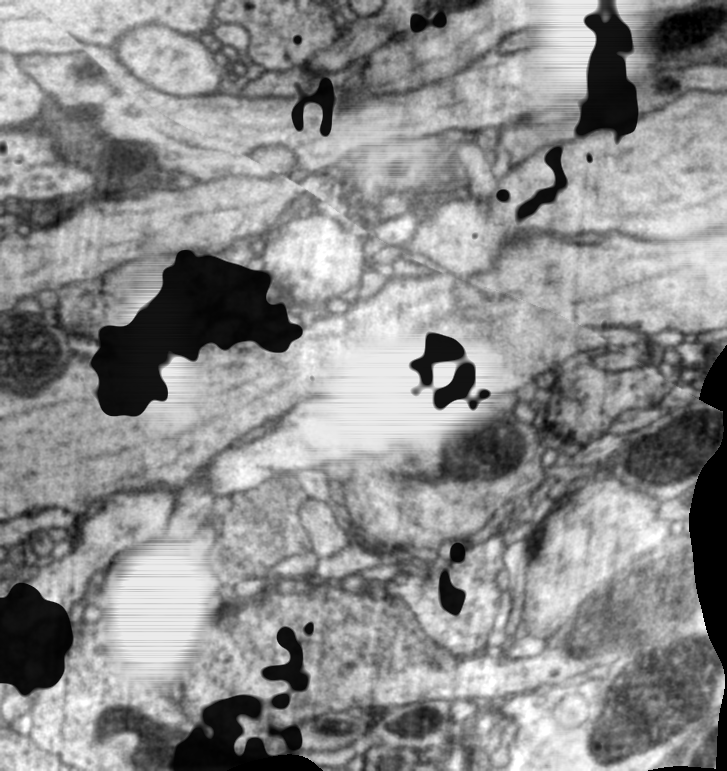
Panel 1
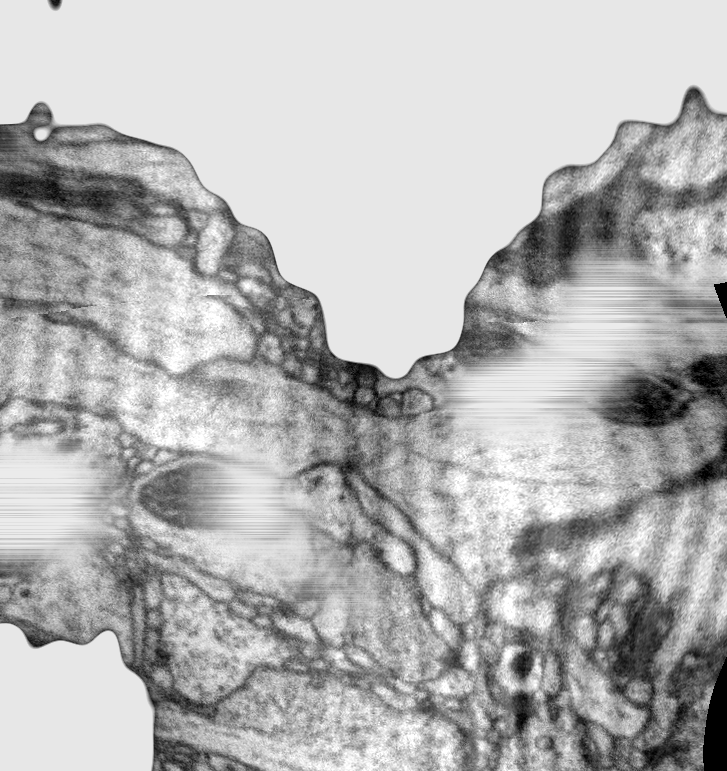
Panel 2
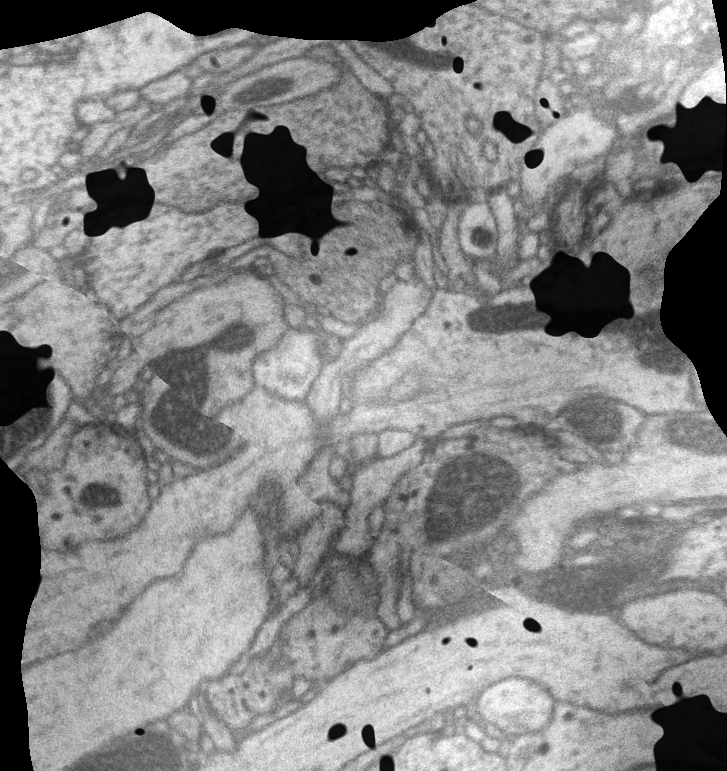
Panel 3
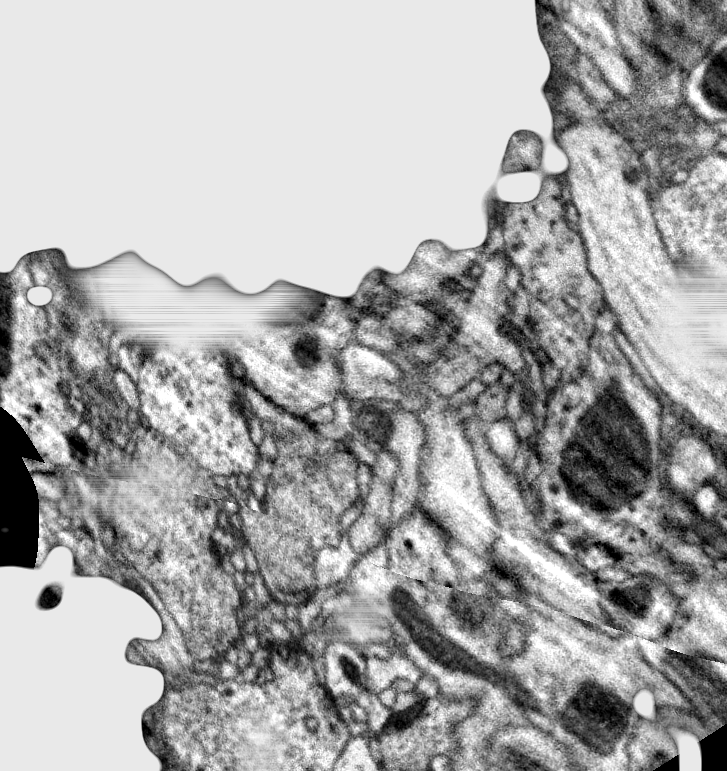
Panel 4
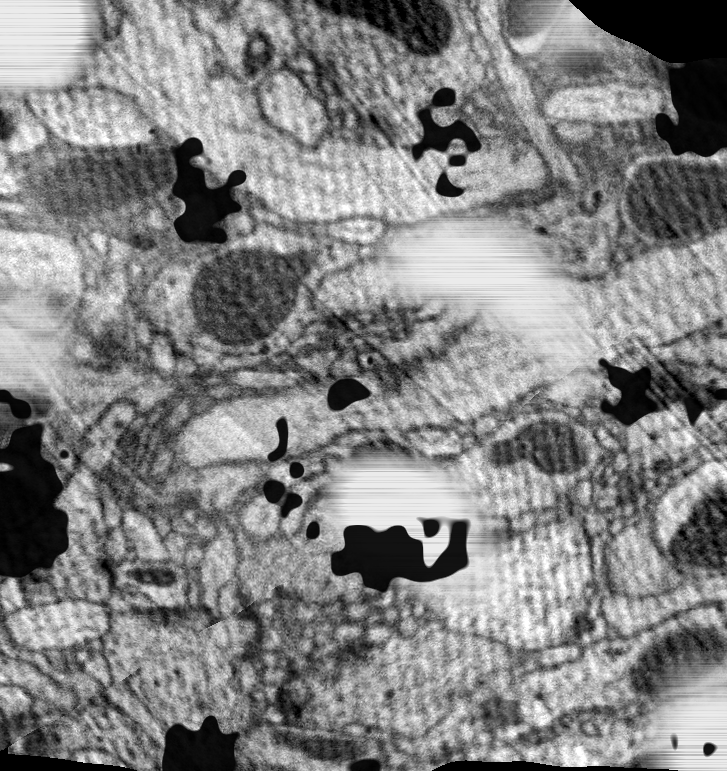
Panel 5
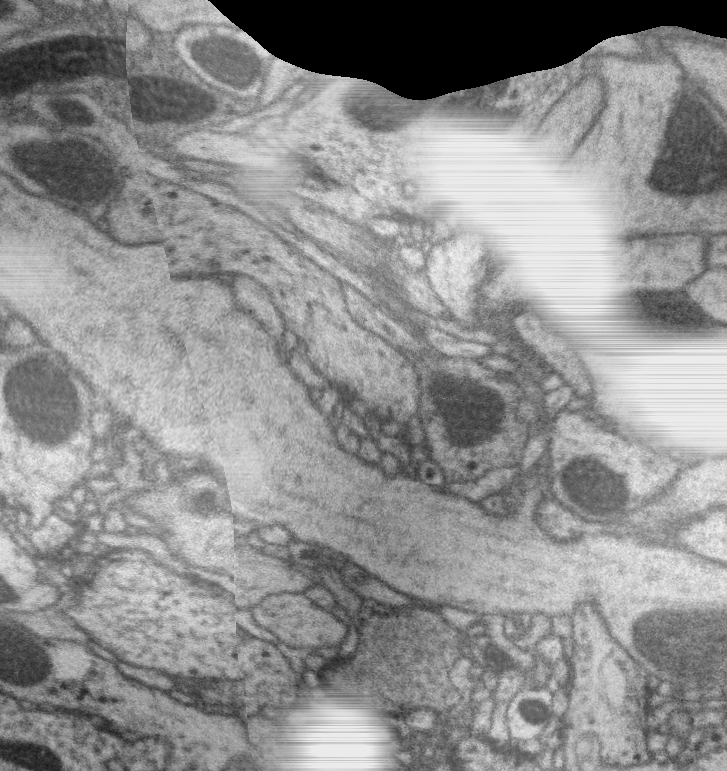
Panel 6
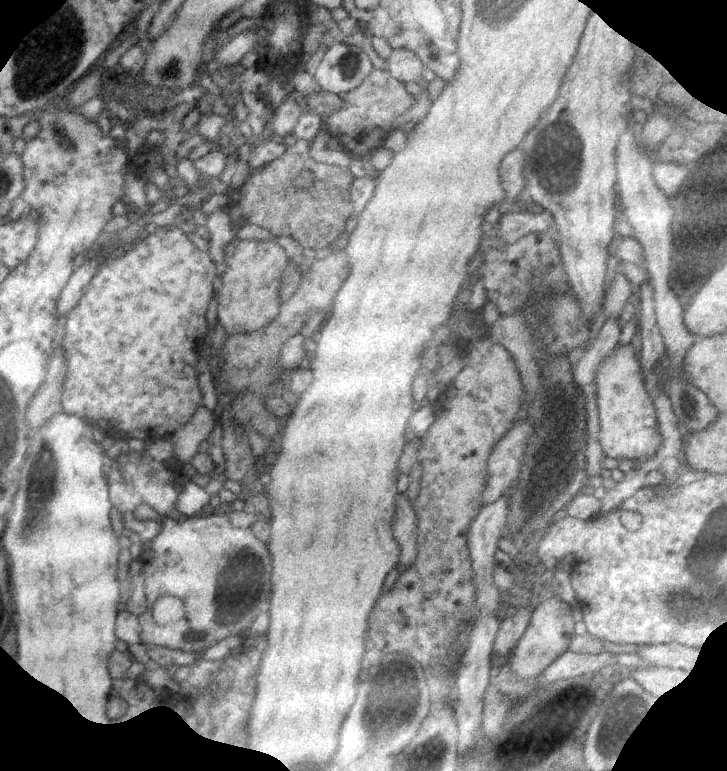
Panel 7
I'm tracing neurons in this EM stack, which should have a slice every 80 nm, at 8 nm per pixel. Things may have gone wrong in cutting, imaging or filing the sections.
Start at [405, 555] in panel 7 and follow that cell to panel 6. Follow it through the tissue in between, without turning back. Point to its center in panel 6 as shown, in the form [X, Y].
[251, 296]

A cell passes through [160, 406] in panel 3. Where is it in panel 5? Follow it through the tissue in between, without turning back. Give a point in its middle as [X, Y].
[530, 463]

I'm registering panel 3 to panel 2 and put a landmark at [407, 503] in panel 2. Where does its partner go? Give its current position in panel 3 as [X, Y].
[387, 353]

